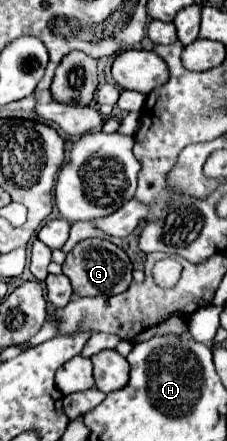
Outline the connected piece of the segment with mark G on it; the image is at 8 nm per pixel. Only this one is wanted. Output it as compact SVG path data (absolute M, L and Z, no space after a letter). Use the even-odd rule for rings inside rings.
M88 238L68 252L62 272L70 278L76 296L114 296L124 292L132 282L132 262L126 252L106 238Z

